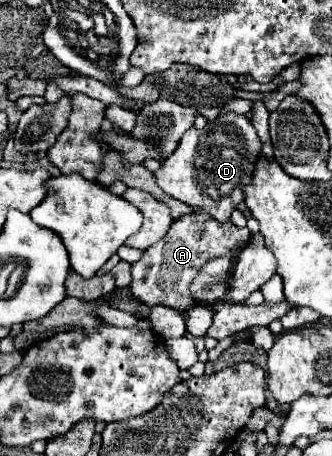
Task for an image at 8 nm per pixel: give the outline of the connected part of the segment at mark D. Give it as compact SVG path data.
M227 111L213 121L207 121L203 129L191 127L179 141L173 155L169 155L161 169L155 173L157 185L191 207L201 207L217 221L227 221L233 209L245 199L243 187L253 181L257 159L261 157L259 135L245 115Z

